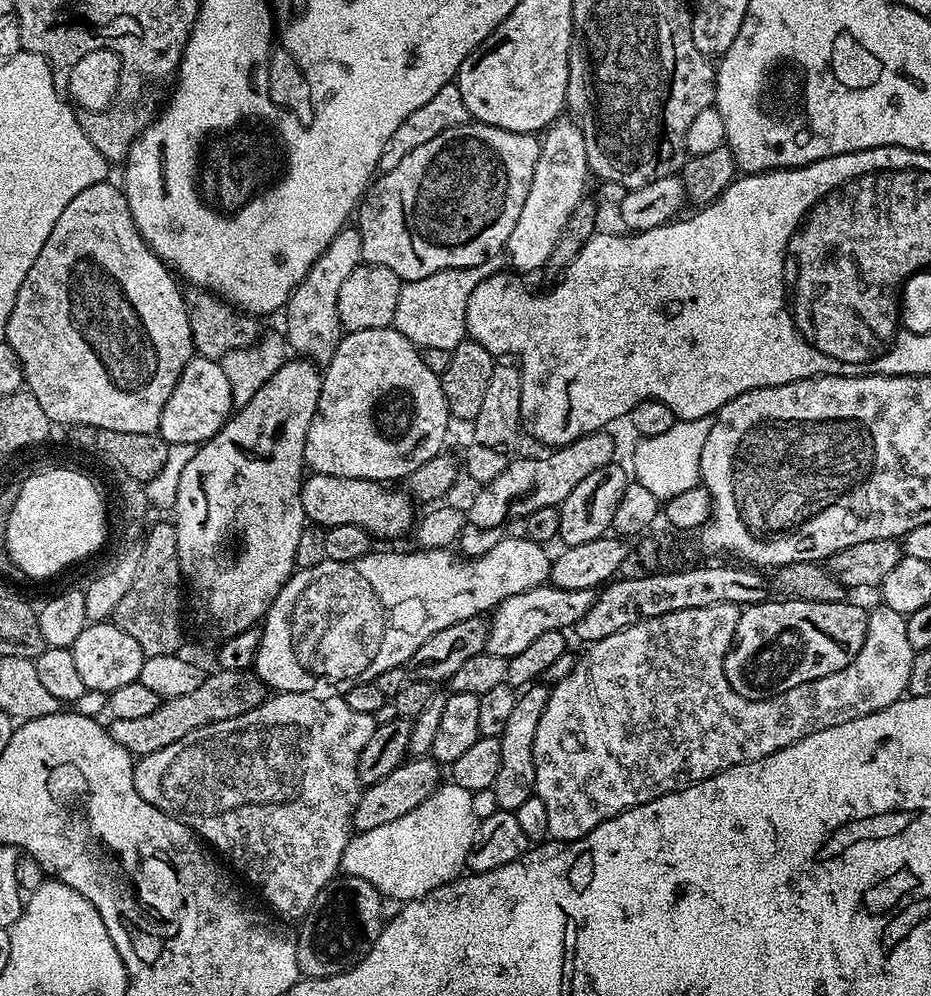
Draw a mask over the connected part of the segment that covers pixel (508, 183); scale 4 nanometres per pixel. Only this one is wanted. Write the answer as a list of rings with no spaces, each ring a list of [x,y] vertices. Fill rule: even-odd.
[[[469,122],[454,126],[438,138],[430,138],[394,170],[375,177],[358,205],[358,227],[362,238],[361,261],[394,270],[401,282],[426,278],[447,268],[468,268],[505,251],[510,230],[522,214],[534,166],[538,166],[540,140],[526,132],[511,132],[489,124]]]

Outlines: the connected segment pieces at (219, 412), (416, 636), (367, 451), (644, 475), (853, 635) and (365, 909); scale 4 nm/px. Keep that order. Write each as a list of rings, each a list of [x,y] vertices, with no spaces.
[[[196,354],[186,362],[174,386],[174,394],[166,398],[158,434],[167,444],[190,443],[199,446],[220,433],[233,411],[231,386],[223,373],[221,361]]]
[[[505,535],[496,546],[487,550],[481,556],[461,558],[455,551],[448,548],[430,548],[415,550],[416,552],[377,552],[372,550],[368,555],[358,557],[354,561],[336,562],[324,559],[322,563],[313,568],[302,568],[293,571],[292,577],[285,582],[278,598],[270,606],[262,621],[260,633],[262,642],[258,646],[254,671],[259,680],[269,689],[276,692],[311,692],[323,690],[328,694],[343,694],[350,690],[350,686],[358,686],[362,682],[375,682],[383,671],[391,667],[407,665],[408,660],[438,630],[446,630],[446,626],[454,626],[454,622],[462,622],[466,618],[484,616],[491,613],[506,598],[514,598],[514,594],[522,594],[526,590],[534,590],[537,586],[548,580],[548,571],[552,568],[549,549],[545,545],[527,538],[512,538]]]
[[[393,326],[379,328],[378,330],[358,330],[357,332],[345,331],[340,337],[338,350],[334,350],[334,358],[326,365],[322,372],[320,382],[320,397],[314,418],[310,422],[310,430],[306,434],[304,443],[304,462],[312,472],[322,474],[334,474],[342,478],[358,478],[359,480],[374,480],[377,482],[403,481],[418,466],[430,462],[430,458],[441,455],[444,439],[448,436],[448,420],[450,413],[448,403],[442,394],[440,377],[434,374],[434,370],[426,367],[426,362],[422,362],[420,357],[421,349],[412,344],[410,338],[404,337]]]
[[[711,416],[697,420],[677,420],[674,426],[670,426],[670,430],[666,430],[666,434],[637,439],[636,449],[632,452],[632,464],[630,463],[635,483],[646,486],[646,490],[650,490],[650,494],[654,494],[661,502],[699,485],[702,446],[706,446],[706,434],[710,434],[712,422]]]
[[[769,598],[760,604],[747,605],[738,618],[732,645],[724,659],[724,673],[726,682],[730,682],[732,689],[742,694],[742,698],[769,700],[778,692],[794,690],[794,686],[802,686],[806,682],[826,678],[850,666],[850,662],[858,658],[858,650],[862,650],[862,642],[866,642],[868,612],[860,609],[856,604],[848,604],[847,599],[831,600],[831,602],[780,599],[784,600]]]
[[[337,875],[314,898],[314,906],[303,917],[296,936],[300,975],[321,980],[350,970],[374,946],[385,923],[381,917],[381,895],[366,878]]]

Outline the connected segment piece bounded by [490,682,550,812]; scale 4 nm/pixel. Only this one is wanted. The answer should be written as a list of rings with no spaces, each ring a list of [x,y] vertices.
[[[543,682],[529,684],[517,695],[514,711],[506,722],[506,730],[499,736],[502,746],[502,767],[498,770],[498,778],[494,778],[494,786],[490,796],[496,799],[495,807],[502,812],[516,812],[526,798],[530,798],[536,790],[534,774],[534,734],[538,734],[538,722],[542,719],[542,710],[546,710],[549,685]]]

